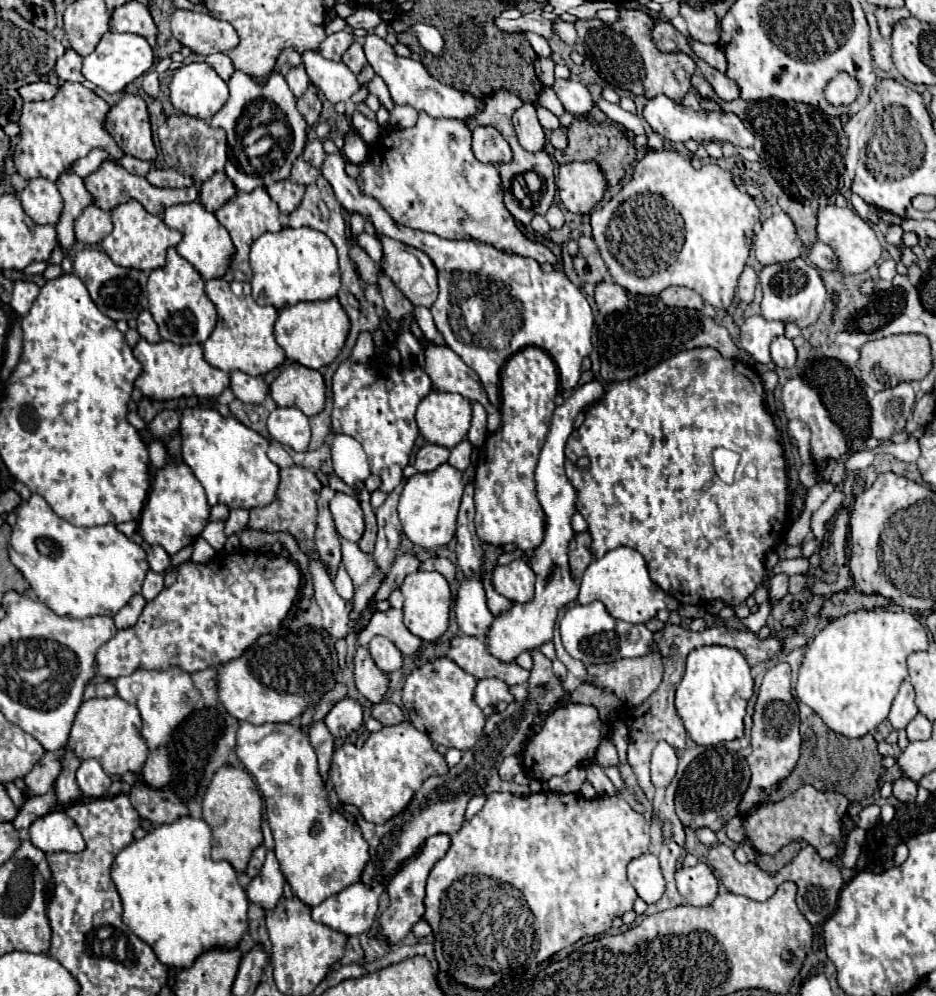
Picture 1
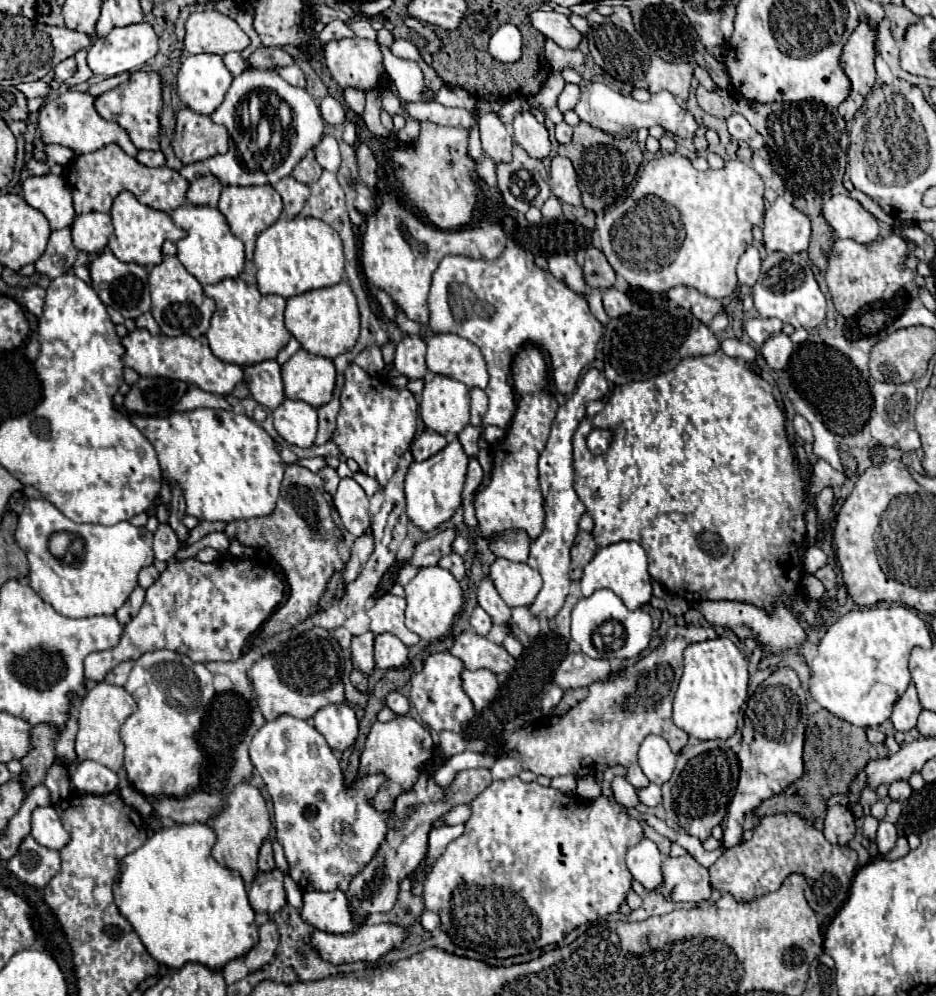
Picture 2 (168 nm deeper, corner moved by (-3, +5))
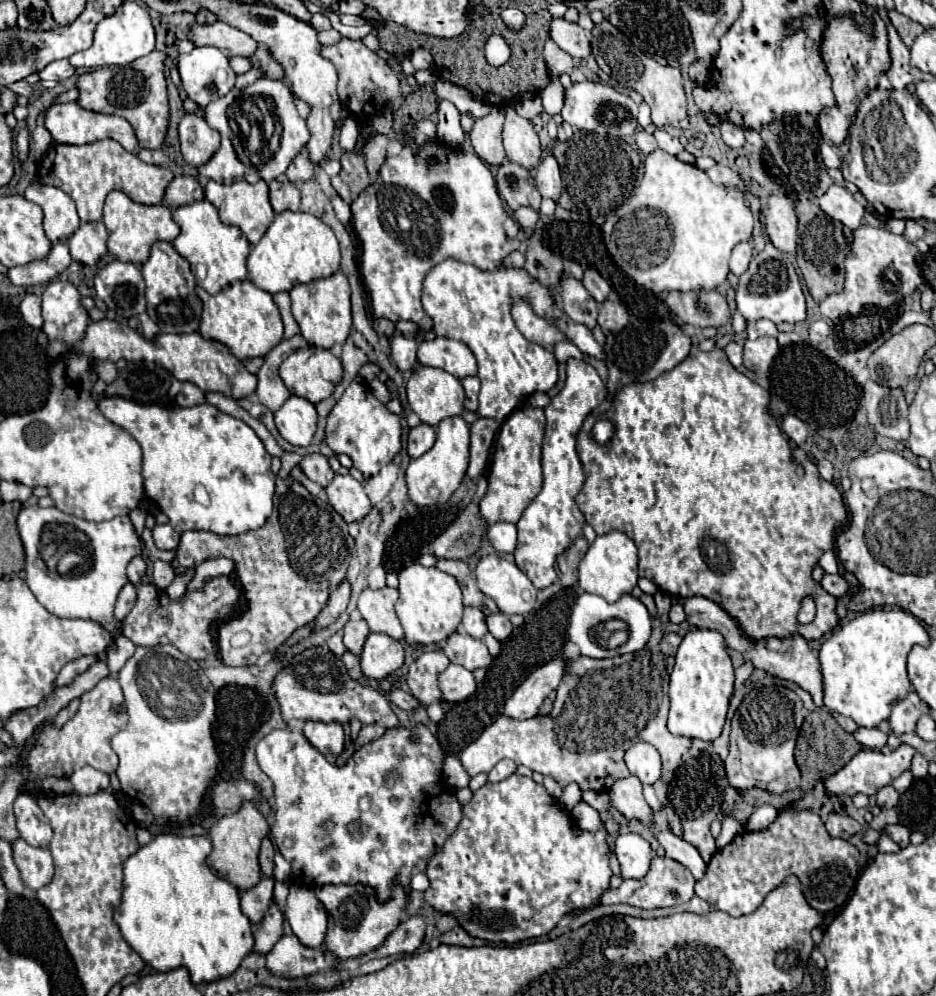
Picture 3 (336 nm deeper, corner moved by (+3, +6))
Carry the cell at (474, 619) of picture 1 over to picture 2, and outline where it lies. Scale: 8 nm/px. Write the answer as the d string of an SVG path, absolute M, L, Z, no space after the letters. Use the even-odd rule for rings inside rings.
M475 606L475 610L471 612L471 628L479 634L479 636L487 636L489 634L489 630L491 630L491 618L489 618L489 614L481 608L481 606Z

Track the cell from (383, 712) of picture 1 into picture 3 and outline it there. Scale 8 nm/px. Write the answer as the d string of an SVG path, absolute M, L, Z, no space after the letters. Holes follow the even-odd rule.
M391 689L391 693L389 693L389 703L397 705L399 709L407 709L407 711L419 707L419 705L417 705L417 699L415 699L413 695L401 691L401 689Z

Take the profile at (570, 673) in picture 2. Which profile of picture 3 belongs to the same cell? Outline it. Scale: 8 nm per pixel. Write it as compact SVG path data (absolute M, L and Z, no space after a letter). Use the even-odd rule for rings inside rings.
M567 657L553 659L533 671L519 687L517 691L507 699L505 703L505 715L513 719L529 719L535 717L543 699L555 691L563 679L563 673L567 671Z

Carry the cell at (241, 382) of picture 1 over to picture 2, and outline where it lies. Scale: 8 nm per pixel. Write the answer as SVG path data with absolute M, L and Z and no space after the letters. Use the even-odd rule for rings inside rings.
M267 360L255 366L247 366L245 380L249 384L251 396L261 406L275 410L285 400L281 382L281 364L277 360Z

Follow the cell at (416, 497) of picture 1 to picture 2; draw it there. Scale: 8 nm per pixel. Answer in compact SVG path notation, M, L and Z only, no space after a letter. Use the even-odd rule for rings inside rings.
M451 438L451 442L439 450L435 456L423 460L423 462L413 462L409 466L407 478L405 478L405 496L407 496L407 516L411 522L429 532L435 530L439 524L447 522L453 512L461 506L461 492L467 476L467 454L457 438Z

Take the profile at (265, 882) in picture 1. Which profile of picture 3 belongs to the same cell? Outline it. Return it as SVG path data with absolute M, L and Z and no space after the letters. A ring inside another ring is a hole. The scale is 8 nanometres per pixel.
M261 877L255 887L241 893L241 911L251 919L251 923L257 925L273 903L273 885L273 877Z

